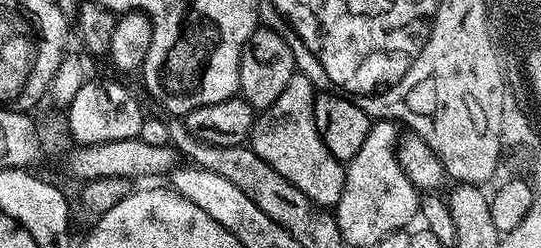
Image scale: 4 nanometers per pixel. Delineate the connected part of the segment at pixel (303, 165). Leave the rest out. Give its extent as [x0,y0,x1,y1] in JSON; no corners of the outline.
[248,72,346,208]

